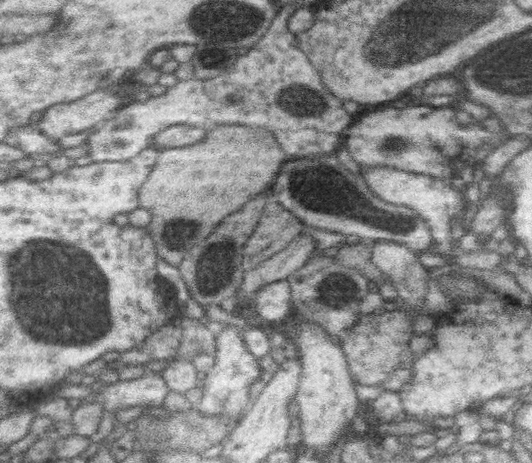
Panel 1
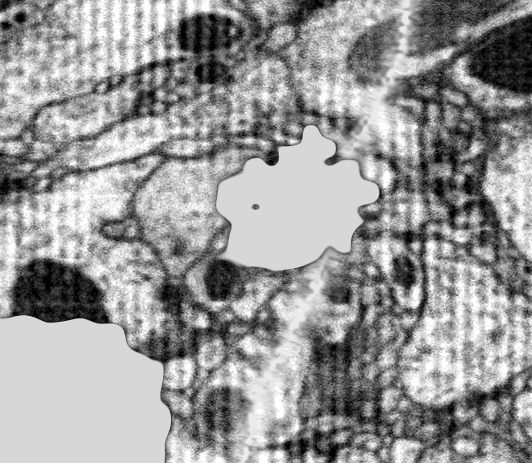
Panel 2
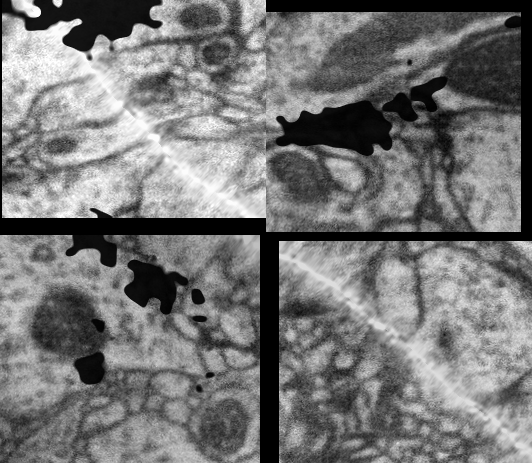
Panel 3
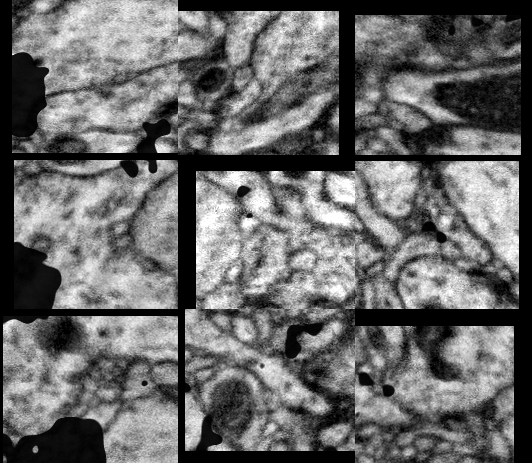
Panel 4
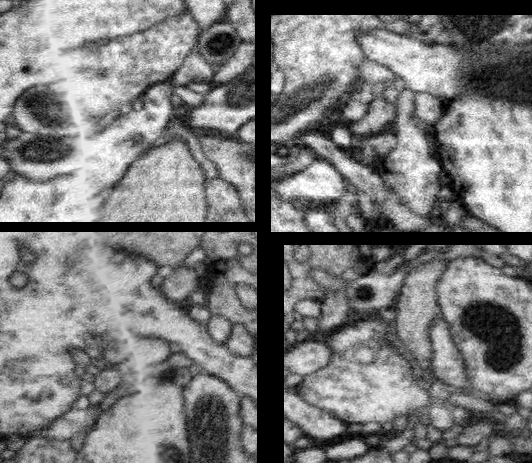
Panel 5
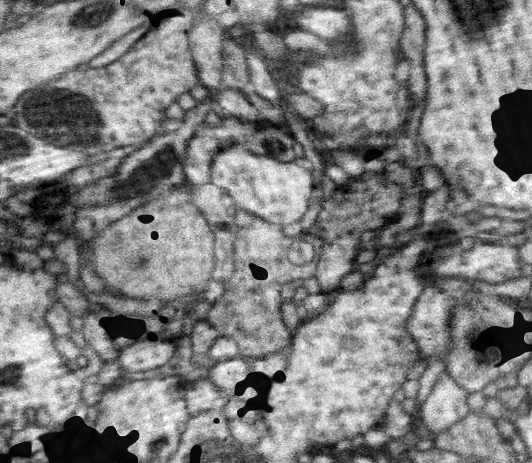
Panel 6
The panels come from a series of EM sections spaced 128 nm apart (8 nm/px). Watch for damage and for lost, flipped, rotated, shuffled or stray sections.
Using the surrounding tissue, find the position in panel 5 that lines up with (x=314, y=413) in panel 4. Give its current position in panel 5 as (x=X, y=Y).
(x=319, y=426)

